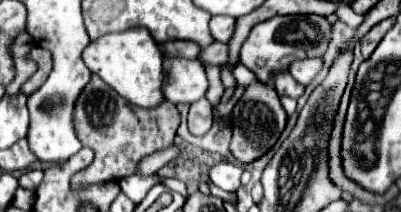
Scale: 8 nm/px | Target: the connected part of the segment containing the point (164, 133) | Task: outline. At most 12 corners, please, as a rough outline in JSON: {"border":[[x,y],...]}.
{"border":[[91,75],[75,101],[95,153],[71,187],[119,181],[169,149],[179,111],[133,107]]}

